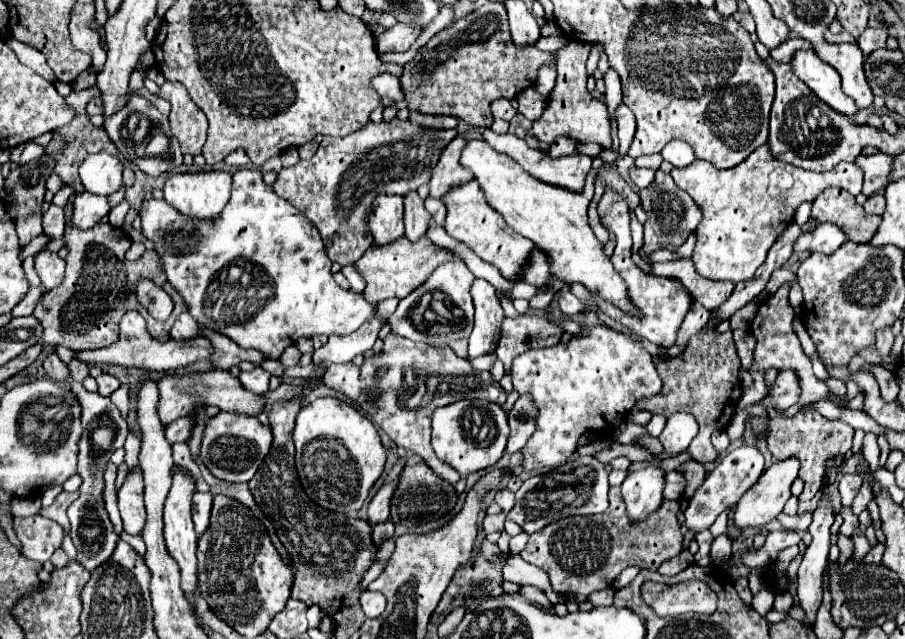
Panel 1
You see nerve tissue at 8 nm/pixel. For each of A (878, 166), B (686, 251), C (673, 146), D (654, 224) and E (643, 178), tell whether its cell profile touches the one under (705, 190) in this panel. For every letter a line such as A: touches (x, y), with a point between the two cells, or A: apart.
A: touches (862, 175)
B: touches (695, 245)
C: touches (685, 166)
D: touches (691, 199)
E: apart

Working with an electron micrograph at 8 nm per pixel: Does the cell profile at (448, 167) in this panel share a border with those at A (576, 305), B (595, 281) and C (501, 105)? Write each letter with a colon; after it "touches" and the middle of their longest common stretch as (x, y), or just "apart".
A: apart
B: touches (462, 165)
C: apart

